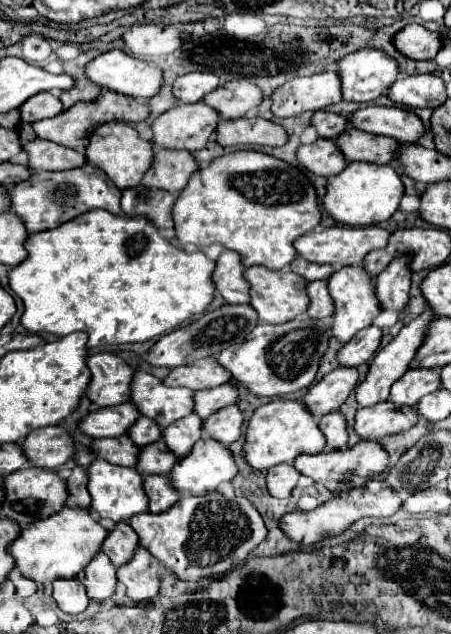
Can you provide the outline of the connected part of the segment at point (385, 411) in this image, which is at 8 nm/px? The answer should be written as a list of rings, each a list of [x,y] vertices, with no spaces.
[[[388,401],[376,403],[372,407],[364,407],[356,411],[354,417],[354,431],[360,439],[366,441],[380,441],[382,437],[402,433],[416,425],[418,415],[414,407],[396,409]]]

